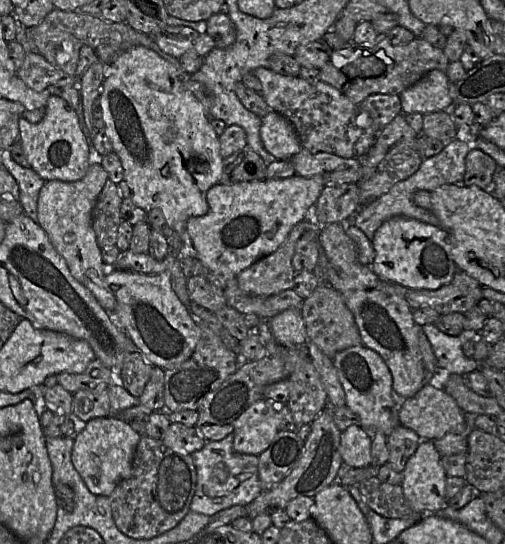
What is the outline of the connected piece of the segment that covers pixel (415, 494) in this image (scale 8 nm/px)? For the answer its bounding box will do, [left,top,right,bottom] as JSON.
[401,440,447,513]

